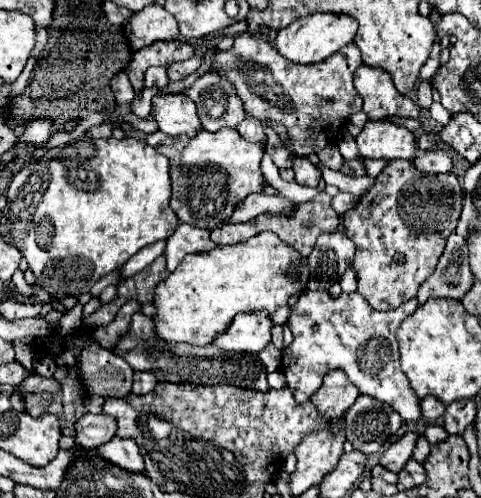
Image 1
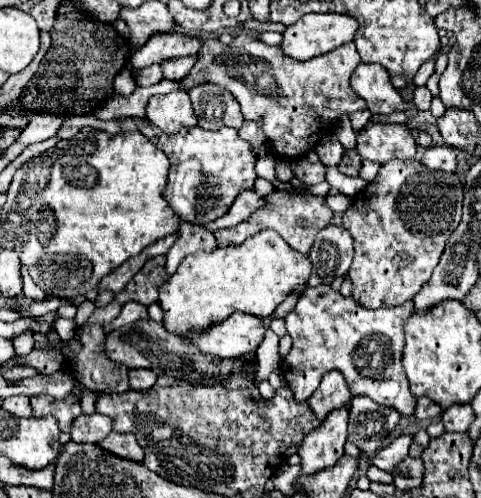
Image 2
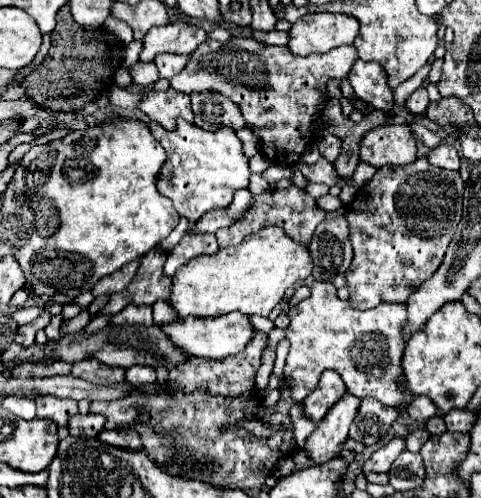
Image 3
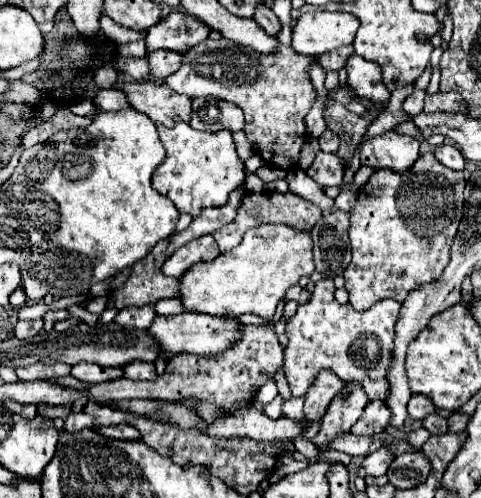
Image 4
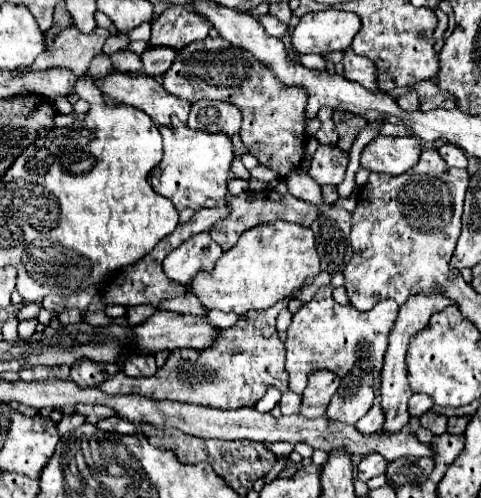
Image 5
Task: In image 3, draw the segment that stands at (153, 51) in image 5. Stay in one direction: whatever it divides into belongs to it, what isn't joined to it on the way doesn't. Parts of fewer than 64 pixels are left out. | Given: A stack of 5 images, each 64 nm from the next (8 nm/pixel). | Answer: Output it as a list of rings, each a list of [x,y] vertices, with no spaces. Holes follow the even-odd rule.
[[[158,54],[154,58],[160,78],[168,78],[168,80],[176,76],[184,68],[186,62],[188,62],[188,56],[180,56],[180,54]]]

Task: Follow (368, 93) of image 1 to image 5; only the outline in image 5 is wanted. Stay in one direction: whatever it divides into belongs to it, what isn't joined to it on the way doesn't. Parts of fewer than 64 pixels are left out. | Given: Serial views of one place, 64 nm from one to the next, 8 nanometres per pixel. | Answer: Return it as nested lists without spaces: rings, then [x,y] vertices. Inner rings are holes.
[[[348,48],[344,52],[342,64],[344,64],[344,76],[348,80],[354,80],[368,90],[376,90],[376,66],[372,64],[372,60],[358,56],[352,52],[352,48]]]

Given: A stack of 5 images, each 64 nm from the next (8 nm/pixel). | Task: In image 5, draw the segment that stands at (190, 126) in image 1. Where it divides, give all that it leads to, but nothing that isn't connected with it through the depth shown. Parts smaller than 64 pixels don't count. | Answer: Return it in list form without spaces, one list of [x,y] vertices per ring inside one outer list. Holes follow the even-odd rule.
[[[112,68],[112,72],[108,72],[104,78],[96,78],[94,84],[98,86],[98,90],[100,90],[104,96],[108,96],[108,98],[112,98],[112,100],[116,100],[116,102],[132,104],[132,106],[140,108],[142,112],[146,112],[146,114],[154,120],[156,126],[170,124],[170,116],[172,116],[172,114],[176,114],[182,122],[188,120],[190,104],[184,102],[184,100],[178,100],[178,98],[172,96],[172,94],[168,94],[168,92],[162,88],[162,84],[156,82],[152,76],[140,76],[140,74],[138,74],[138,76],[130,76],[130,74],[124,74],[124,72],[120,72],[120,70],[114,70],[114,68]]]

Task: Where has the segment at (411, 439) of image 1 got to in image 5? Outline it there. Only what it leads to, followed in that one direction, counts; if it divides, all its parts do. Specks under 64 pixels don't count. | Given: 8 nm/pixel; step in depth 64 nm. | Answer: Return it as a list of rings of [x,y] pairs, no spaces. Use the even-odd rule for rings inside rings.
[[[368,454],[362,458],[362,462],[358,464],[358,480],[368,482],[374,476],[380,476],[386,472],[386,460],[380,454]]]

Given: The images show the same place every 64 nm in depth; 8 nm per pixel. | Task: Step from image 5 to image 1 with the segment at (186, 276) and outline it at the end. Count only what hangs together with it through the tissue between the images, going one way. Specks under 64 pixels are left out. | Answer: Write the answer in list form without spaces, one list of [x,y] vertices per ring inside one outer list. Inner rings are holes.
[[[180,224],[174,236],[168,238],[168,244],[166,244],[164,256],[166,256],[168,272],[174,272],[174,268],[182,262],[186,254],[200,252],[200,250],[212,250],[212,248],[216,248],[216,244],[210,240],[210,230],[196,228],[190,224]]]

